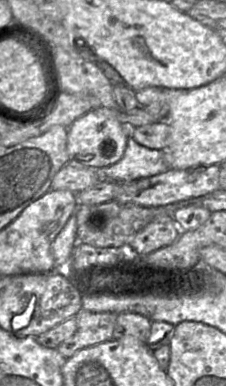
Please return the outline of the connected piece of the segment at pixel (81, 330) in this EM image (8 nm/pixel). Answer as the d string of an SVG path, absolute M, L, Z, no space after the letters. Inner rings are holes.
M82 310L77 316L75 334L61 343L57 350L66 358L78 351L113 339L116 318L119 313L103 313Z

